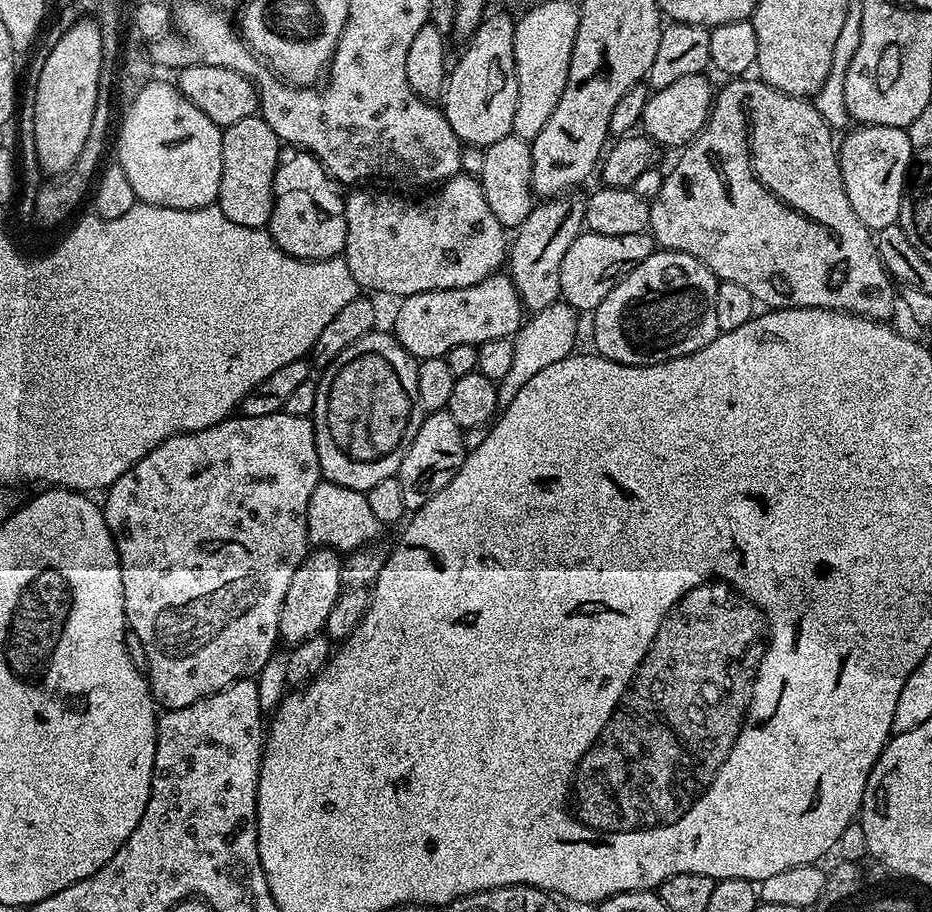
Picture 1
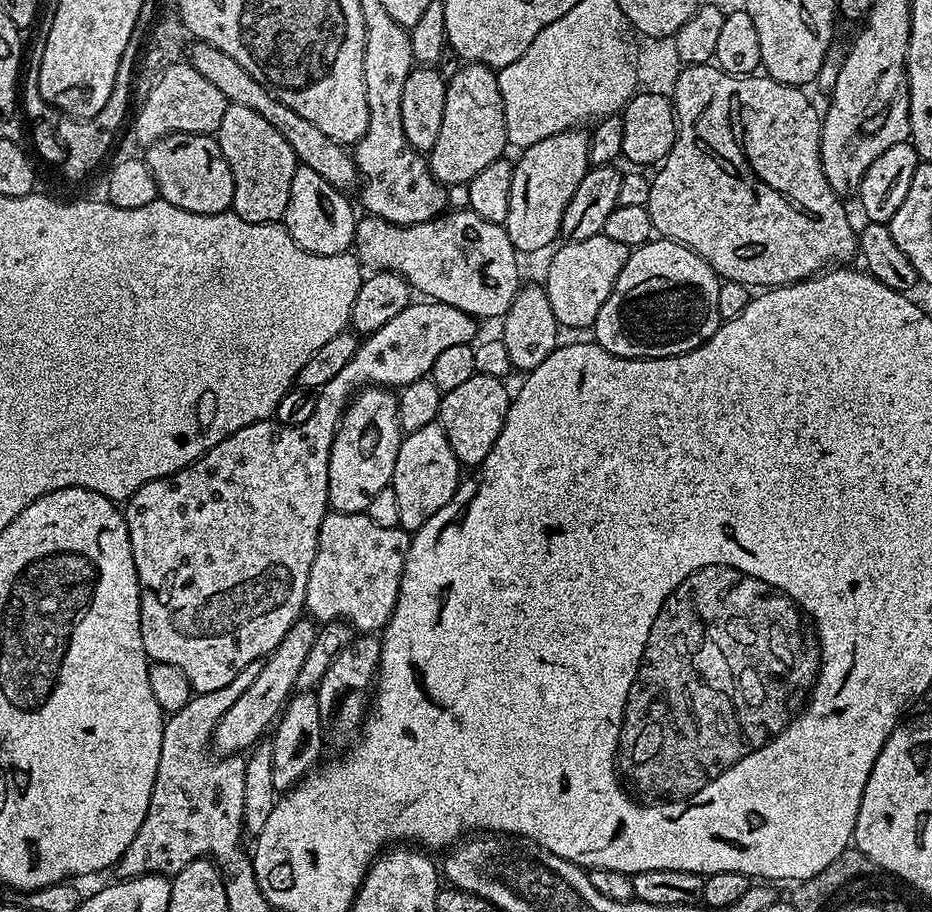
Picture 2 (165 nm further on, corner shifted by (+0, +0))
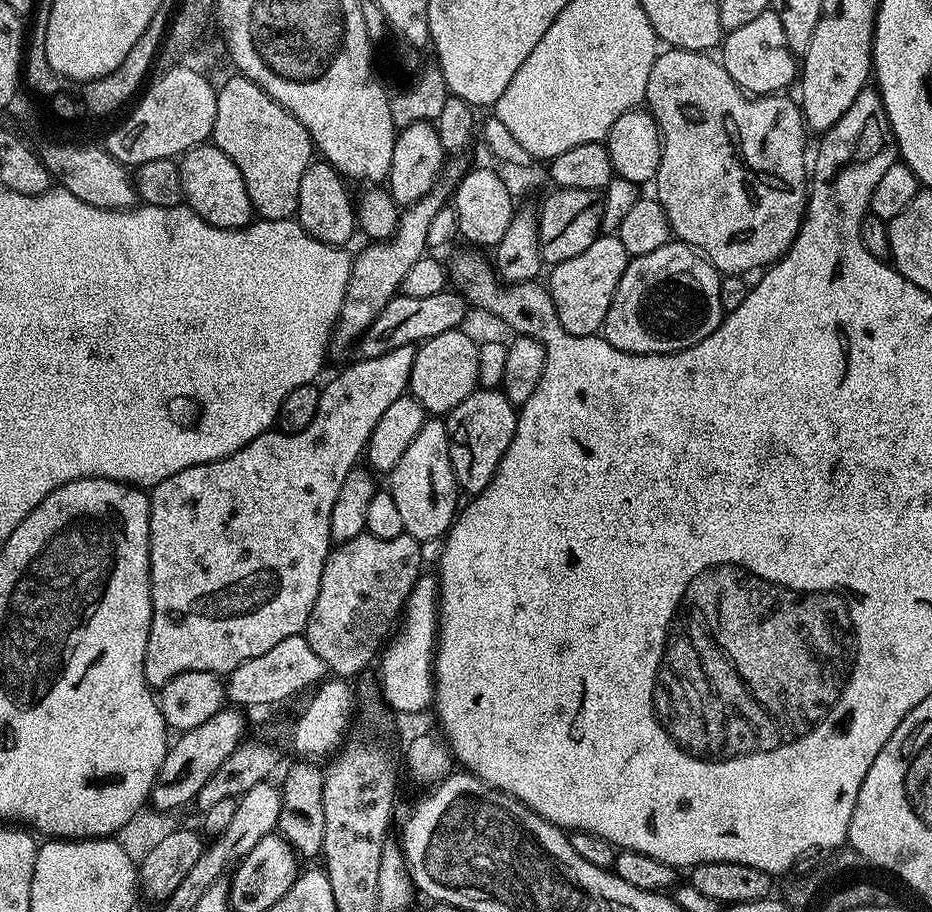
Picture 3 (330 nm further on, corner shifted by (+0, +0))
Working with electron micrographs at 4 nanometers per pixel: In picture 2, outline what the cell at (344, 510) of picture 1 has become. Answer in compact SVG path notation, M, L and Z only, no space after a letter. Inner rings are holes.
M329 511L318 530L314 566L310 566L310 578L306 578L304 606L307 615L320 626L335 620L344 620L360 634L376 634L387 628L388 620L398 602L398 590L402 586L402 574L411 544L412 537L403 528L377 526L367 512L346 514Z

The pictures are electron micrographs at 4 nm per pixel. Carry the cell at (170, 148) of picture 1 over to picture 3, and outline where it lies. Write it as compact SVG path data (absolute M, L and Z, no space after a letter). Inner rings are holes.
M205 142L185 152L179 161L182 176L184 204L198 214L210 226L219 228L244 228L252 223L254 213L250 194L246 194L246 182L238 174L238 166L222 154L222 150L211 142Z

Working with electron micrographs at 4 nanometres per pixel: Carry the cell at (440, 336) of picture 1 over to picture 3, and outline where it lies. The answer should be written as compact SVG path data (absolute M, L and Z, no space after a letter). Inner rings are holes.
M413 345L398 346L398 350L390 350L390 354L382 354L382 358L369 360L357 359L356 364L349 363L328 385L320 388L318 398L318 414L314 414L314 422L306 426L298 434L286 434L279 430L263 432L254 438L242 450L230 454L221 460L206 462L198 466L190 466L150 489L150 582L152 583L152 621L150 634L146 642L146 658L144 659L144 677L153 689L164 687L170 678L183 672L214 672L227 674L233 672L242 662L250 658L258 658L258 654L266 654L273 646L278 646L282 638L290 638L303 633L308 625L310 614L314 610L314 602L320 593L322 570L328 560L328 553L334 541L330 530L330 514L334 510L334 502L338 502L338 494L342 490L342 482L346 482L346 474L357 467L356 460L365 455L370 434L374 434L374 425L382 413L392 403L398 402L400 396L408 392L410 370L414 366L416 348Z

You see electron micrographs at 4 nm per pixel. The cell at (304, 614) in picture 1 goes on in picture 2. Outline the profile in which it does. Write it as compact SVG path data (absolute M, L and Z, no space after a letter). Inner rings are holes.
M301 618L286 630L286 636L282 642L272 651L258 670L258 678L241 694L238 702L222 714L217 722L212 735L212 748L220 754L244 754L255 745L275 725L279 715L284 711L289 696L293 695L296 688L298 670L302 670L306 657L310 655L310 646L314 646L314 638L318 631L318 625L311 618Z

